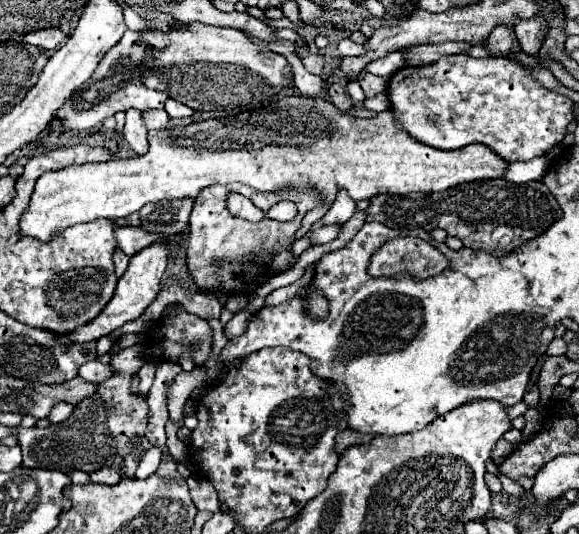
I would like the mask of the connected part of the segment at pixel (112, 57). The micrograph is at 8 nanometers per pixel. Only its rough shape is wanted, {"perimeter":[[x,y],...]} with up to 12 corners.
{"perimeter":[[126,32],[54,118],[88,130],[116,112],[164,108],[142,84],[152,56]]}

